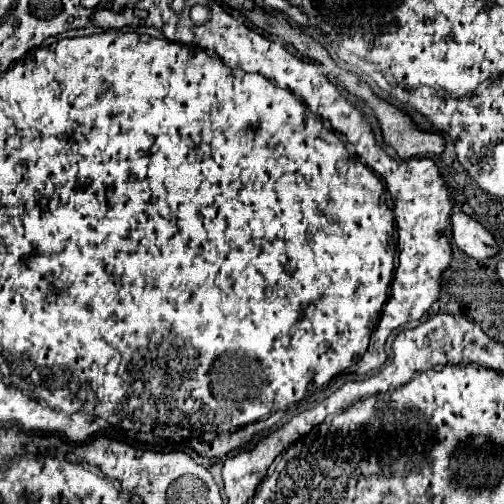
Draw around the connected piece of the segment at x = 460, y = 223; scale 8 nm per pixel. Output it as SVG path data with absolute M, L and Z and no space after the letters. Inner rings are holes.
M465 213L451 215L451 231L453 231L453 243L463 253L475 257L477 261L493 257L499 251L493 235Z

